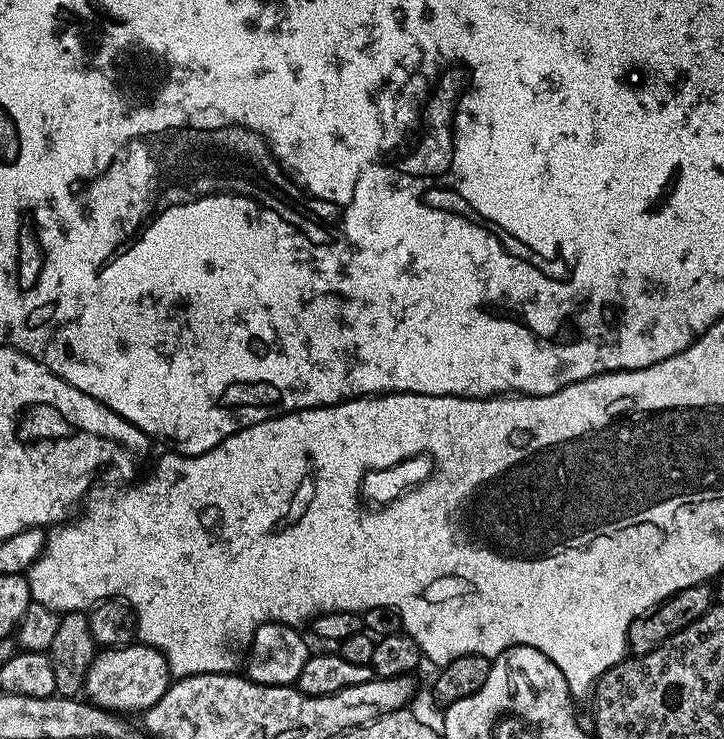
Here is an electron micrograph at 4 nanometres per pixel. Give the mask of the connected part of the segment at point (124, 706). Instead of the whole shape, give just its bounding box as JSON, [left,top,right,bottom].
[84,642,170,714]

